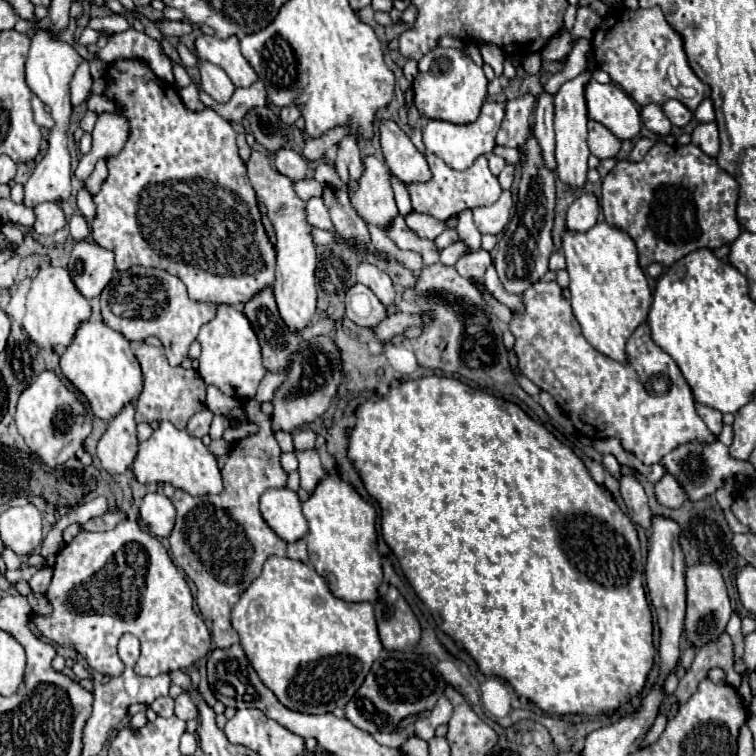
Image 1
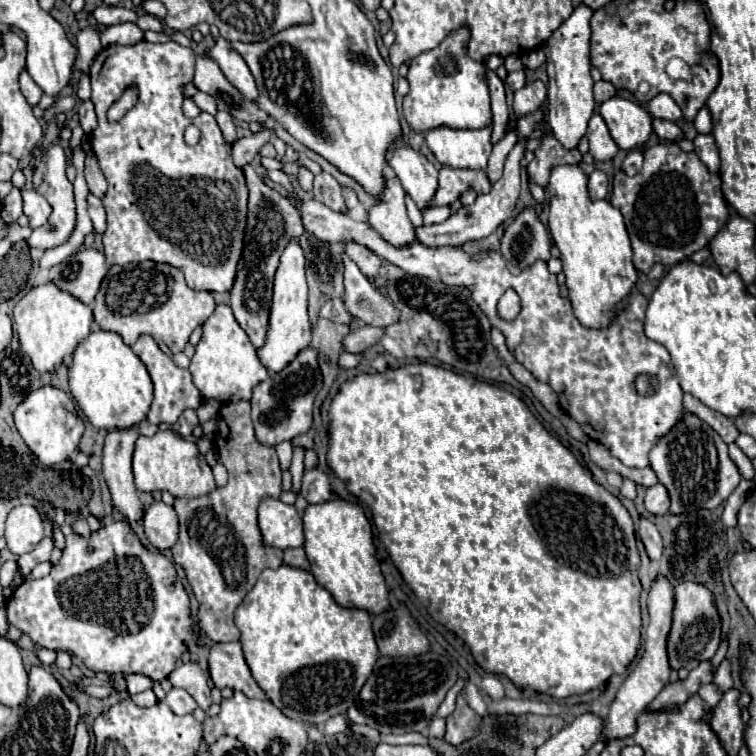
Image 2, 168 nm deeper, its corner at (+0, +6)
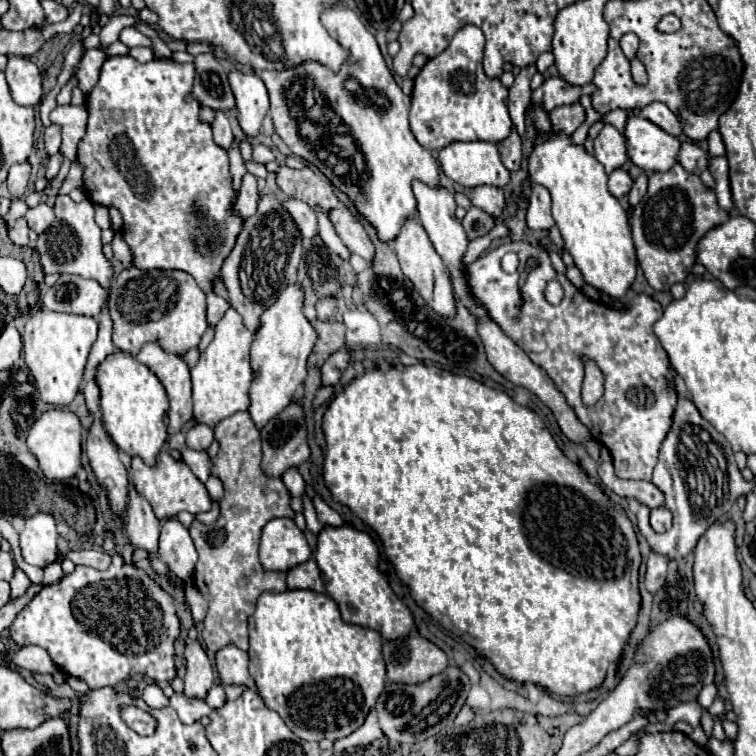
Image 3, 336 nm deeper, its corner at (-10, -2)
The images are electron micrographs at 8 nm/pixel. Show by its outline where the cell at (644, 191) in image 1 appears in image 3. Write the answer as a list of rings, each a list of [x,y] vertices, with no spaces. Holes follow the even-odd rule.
[[[676,164],[668,172],[654,172],[648,178],[648,192],[636,208],[632,208],[630,228],[634,236],[636,256],[648,284],[654,290],[670,290],[672,284],[684,282],[696,264],[698,240],[716,224],[728,220],[728,212],[716,202],[714,192],[706,190],[702,180]]]

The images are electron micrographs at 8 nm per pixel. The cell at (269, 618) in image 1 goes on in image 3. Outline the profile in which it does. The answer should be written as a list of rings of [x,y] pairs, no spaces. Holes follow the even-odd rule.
[[[286,590],[280,594],[272,594],[272,592],[264,592],[256,604],[254,614],[248,620],[248,632],[250,632],[250,674],[256,682],[258,694],[264,700],[266,708],[274,710],[280,714],[280,718],[286,722],[286,726],[300,736],[302,740],[314,740],[320,742],[322,738],[328,740],[338,740],[344,738],[348,734],[352,734],[356,728],[360,728],[364,724],[364,718],[368,716],[370,708],[376,704],[378,696],[382,694],[382,690],[386,688],[386,668],[384,668],[384,658],[382,658],[382,636],[376,630],[370,628],[362,628],[362,626],[352,626],[352,624],[344,624],[340,618],[340,610],[336,606],[336,602],[328,596],[328,594],[318,594],[312,590]]]

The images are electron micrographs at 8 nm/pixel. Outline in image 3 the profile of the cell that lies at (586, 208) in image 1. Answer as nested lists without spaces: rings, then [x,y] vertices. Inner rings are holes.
[[[616,168],[616,170],[610,174],[610,178],[608,178],[608,190],[610,190],[616,198],[628,194],[628,192],[630,192],[630,186],[632,186],[632,178],[630,178],[630,174],[628,174],[626,170],[622,170],[622,168]]]

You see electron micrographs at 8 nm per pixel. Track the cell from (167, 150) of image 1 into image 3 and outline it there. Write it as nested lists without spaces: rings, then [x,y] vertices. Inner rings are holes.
[[[110,56],[104,60],[102,68],[100,68],[100,80],[98,84],[88,92],[86,96],[86,110],[88,110],[88,128],[86,128],[86,136],[78,142],[78,162],[84,170],[84,190],[88,196],[100,196],[104,206],[114,206],[120,210],[122,218],[124,218],[124,226],[122,226],[122,236],[126,240],[126,244],[130,246],[132,254],[134,254],[134,266],[140,270],[182,270],[188,272],[198,286],[204,292],[212,290],[212,284],[218,280],[220,276],[220,268],[222,262],[226,260],[226,256],[230,254],[230,250],[234,248],[236,236],[242,230],[242,220],[234,214],[232,208],[232,198],[234,198],[234,190],[232,190],[232,176],[230,176],[230,166],[228,166],[228,154],[224,148],[220,148],[218,144],[214,144],[212,140],[212,128],[206,122],[200,122],[198,112],[200,112],[200,104],[190,96],[192,90],[192,82],[194,82],[194,64],[176,64],[174,60],[150,60],[146,64],[140,64],[138,60],[134,60],[132,56]]]

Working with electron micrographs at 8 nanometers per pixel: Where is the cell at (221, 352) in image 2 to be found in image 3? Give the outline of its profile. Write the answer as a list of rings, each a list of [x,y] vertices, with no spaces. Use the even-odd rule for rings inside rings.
[[[228,308],[222,320],[216,324],[216,336],[208,348],[200,354],[198,364],[192,368],[194,384],[194,420],[214,428],[220,420],[232,416],[234,412],[248,410],[248,386],[254,378],[250,368],[250,344],[254,334],[242,324],[242,316],[234,308]]]

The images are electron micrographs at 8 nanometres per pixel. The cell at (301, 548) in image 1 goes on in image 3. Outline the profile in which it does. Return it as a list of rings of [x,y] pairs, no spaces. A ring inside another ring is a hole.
[[[312,558],[308,562],[302,562],[302,564],[294,566],[292,570],[288,570],[286,584],[288,584],[288,590],[302,588],[302,590],[312,590],[312,592],[324,592],[322,574],[318,572],[318,566]]]

